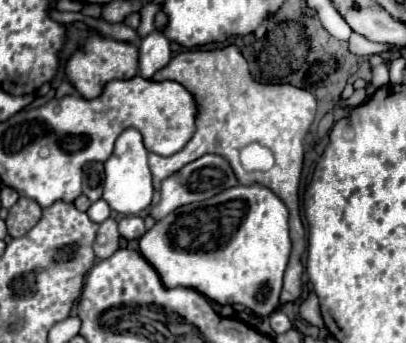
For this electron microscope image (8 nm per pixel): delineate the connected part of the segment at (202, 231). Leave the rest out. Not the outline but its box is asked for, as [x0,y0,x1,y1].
[140,183,290,317]

